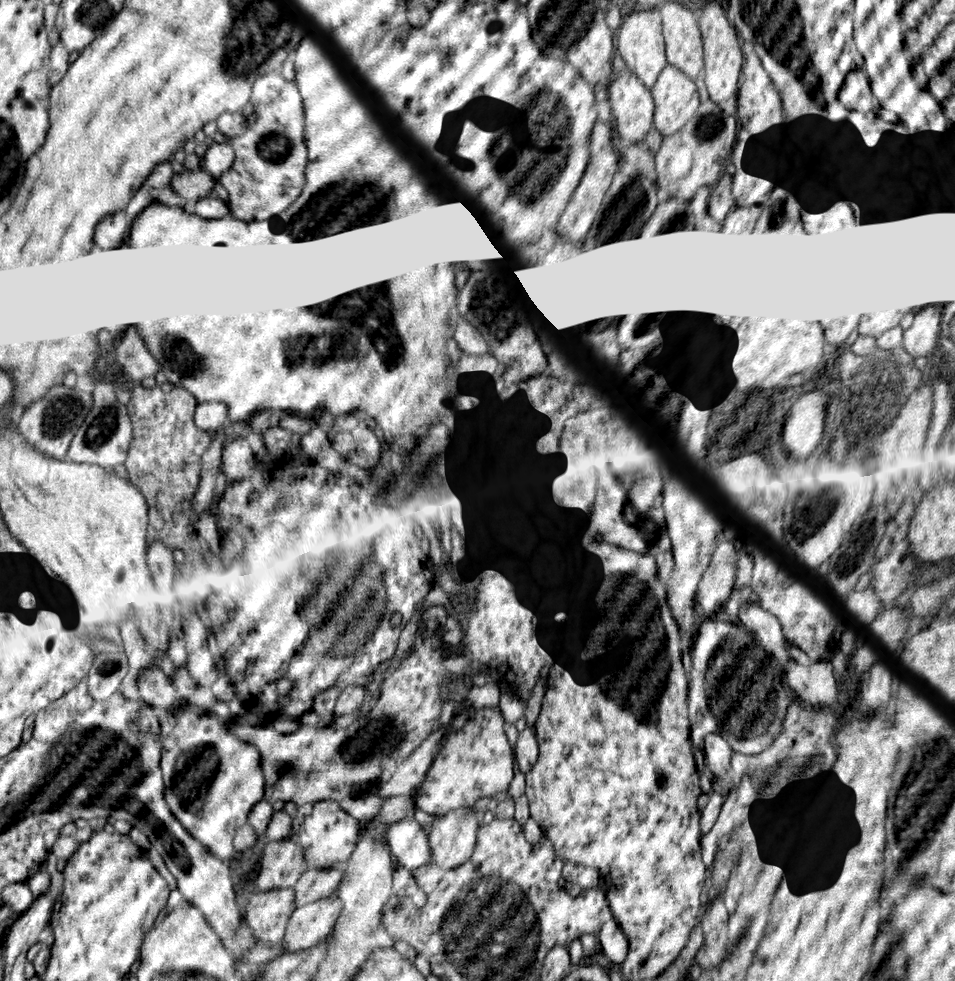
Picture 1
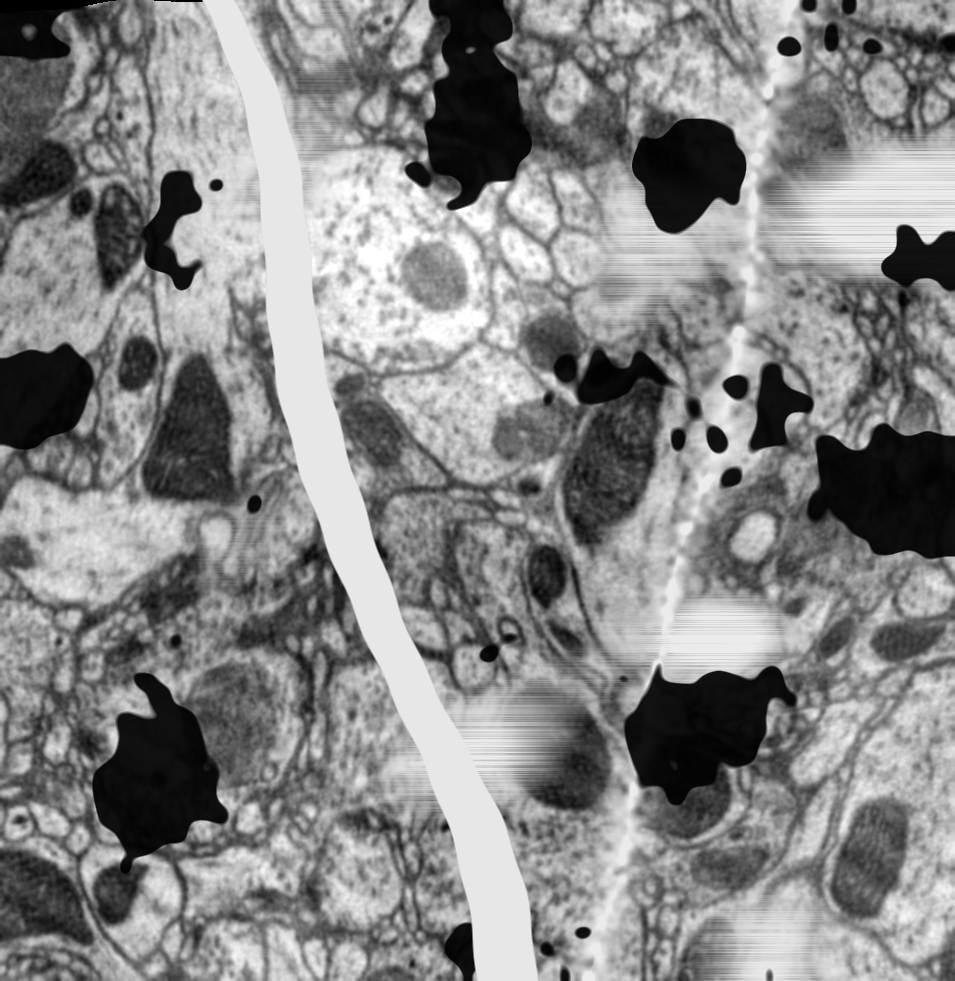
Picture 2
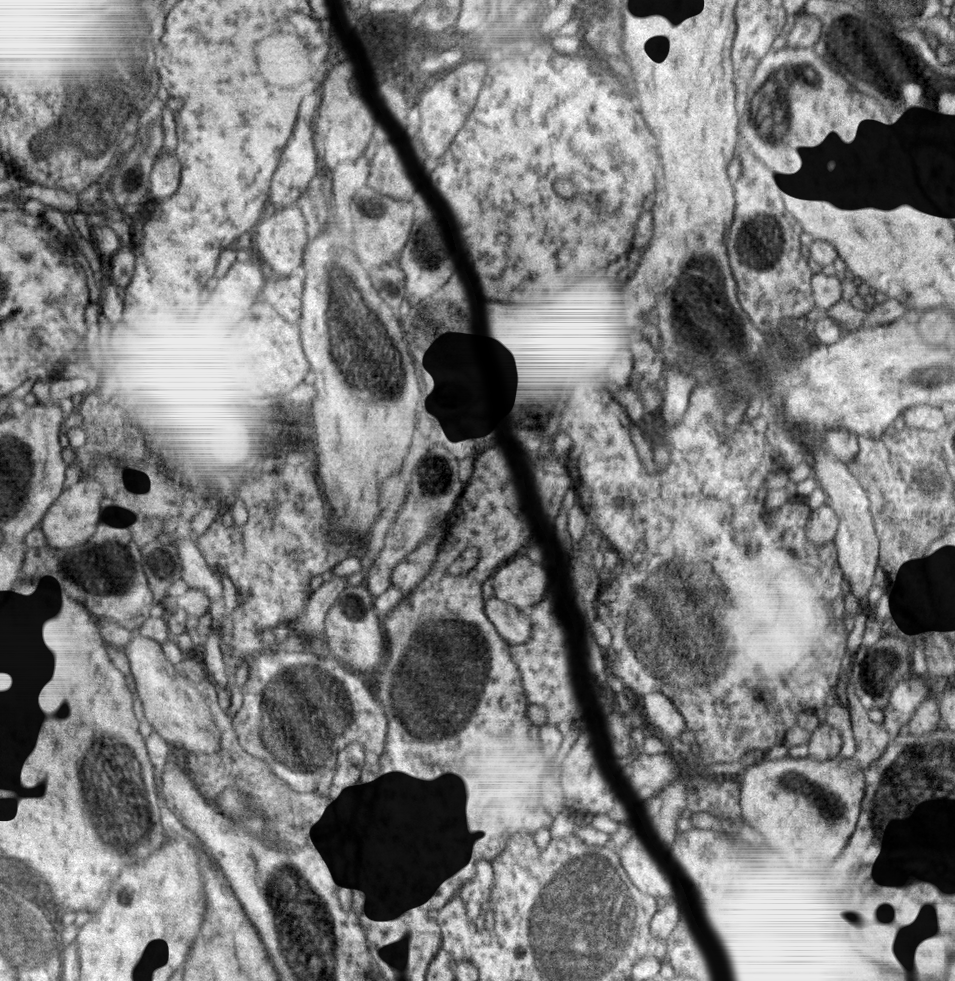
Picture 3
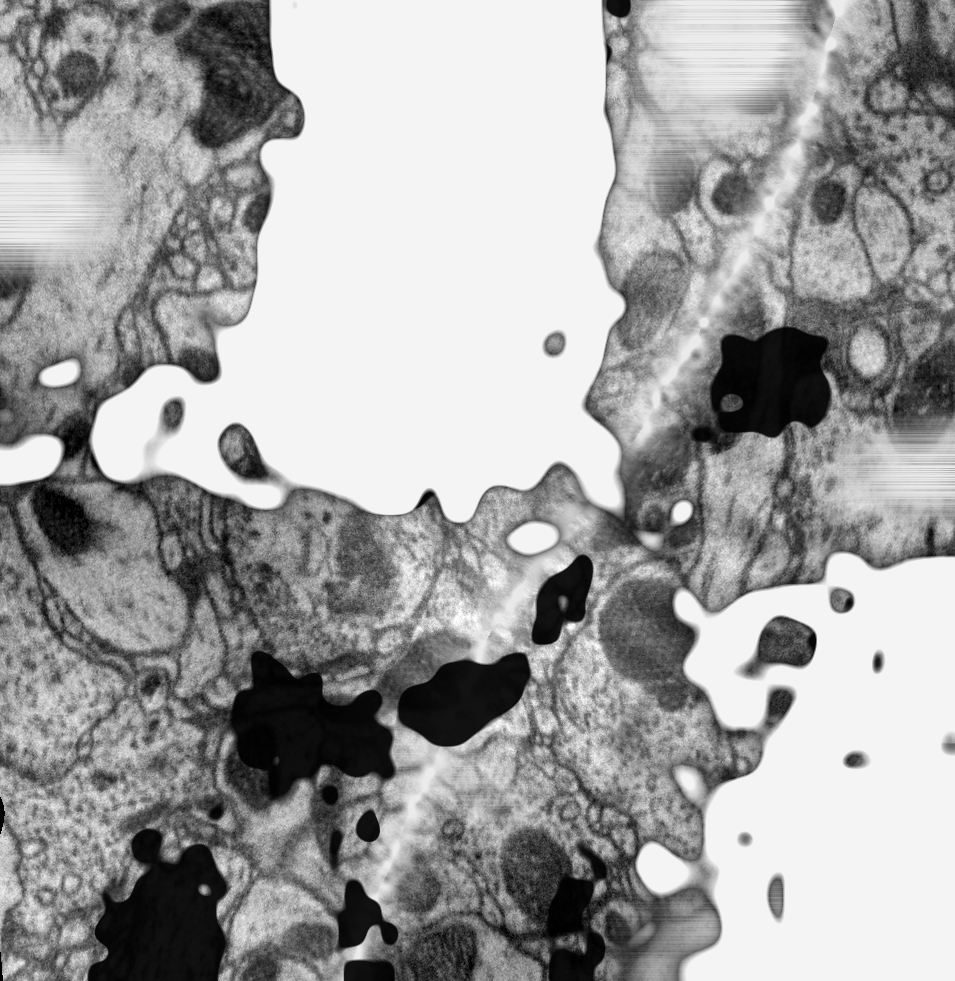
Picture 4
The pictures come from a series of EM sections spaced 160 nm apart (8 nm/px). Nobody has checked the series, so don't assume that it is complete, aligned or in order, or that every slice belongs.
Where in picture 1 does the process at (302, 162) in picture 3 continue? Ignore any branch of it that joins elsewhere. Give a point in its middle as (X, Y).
(757, 105)

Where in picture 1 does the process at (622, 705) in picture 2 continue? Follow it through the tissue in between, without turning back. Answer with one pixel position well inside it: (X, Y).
(715, 586)

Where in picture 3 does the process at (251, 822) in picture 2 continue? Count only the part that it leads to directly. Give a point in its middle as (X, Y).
(658, 710)

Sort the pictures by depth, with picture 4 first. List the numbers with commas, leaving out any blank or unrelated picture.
4, 1, 2, 3

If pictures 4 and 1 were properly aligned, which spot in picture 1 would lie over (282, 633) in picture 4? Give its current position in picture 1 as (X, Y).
(247, 666)

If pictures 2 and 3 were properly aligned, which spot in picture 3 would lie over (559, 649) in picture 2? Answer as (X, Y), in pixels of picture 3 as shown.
(413, 564)

